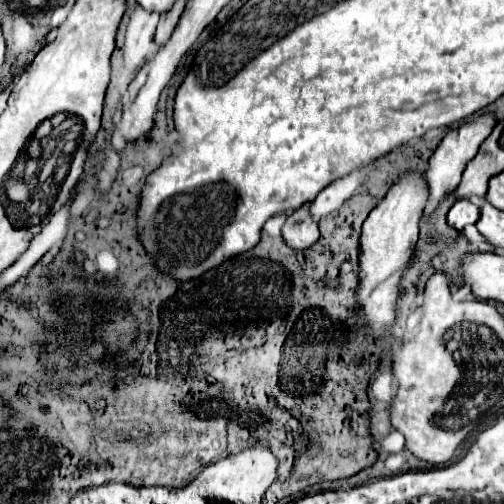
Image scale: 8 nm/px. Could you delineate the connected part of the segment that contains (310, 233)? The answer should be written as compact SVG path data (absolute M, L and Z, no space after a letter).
M310 204L300 206L288 216L282 228L282 236L286 244L296 250L310 248L318 240L318 222L310 214Z

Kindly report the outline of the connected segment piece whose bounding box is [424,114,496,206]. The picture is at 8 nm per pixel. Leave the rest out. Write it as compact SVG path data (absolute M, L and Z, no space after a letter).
M484 114L478 118L478 122L470 122L470 124L462 124L458 130L450 130L444 140L440 142L440 146L436 148L436 152L430 158L428 170L424 174L426 184L428 184L428 202L432 206L438 206L440 200L444 200L452 190L456 190L456 186L460 184L464 166L476 156L476 150L480 148L480 144L488 138L488 134L494 128L494 116L492 114Z

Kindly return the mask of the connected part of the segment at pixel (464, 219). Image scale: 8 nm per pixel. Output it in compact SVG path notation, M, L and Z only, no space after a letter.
M456 200L448 212L448 224L456 230L462 230L466 224L476 224L480 218L480 210L470 200Z

